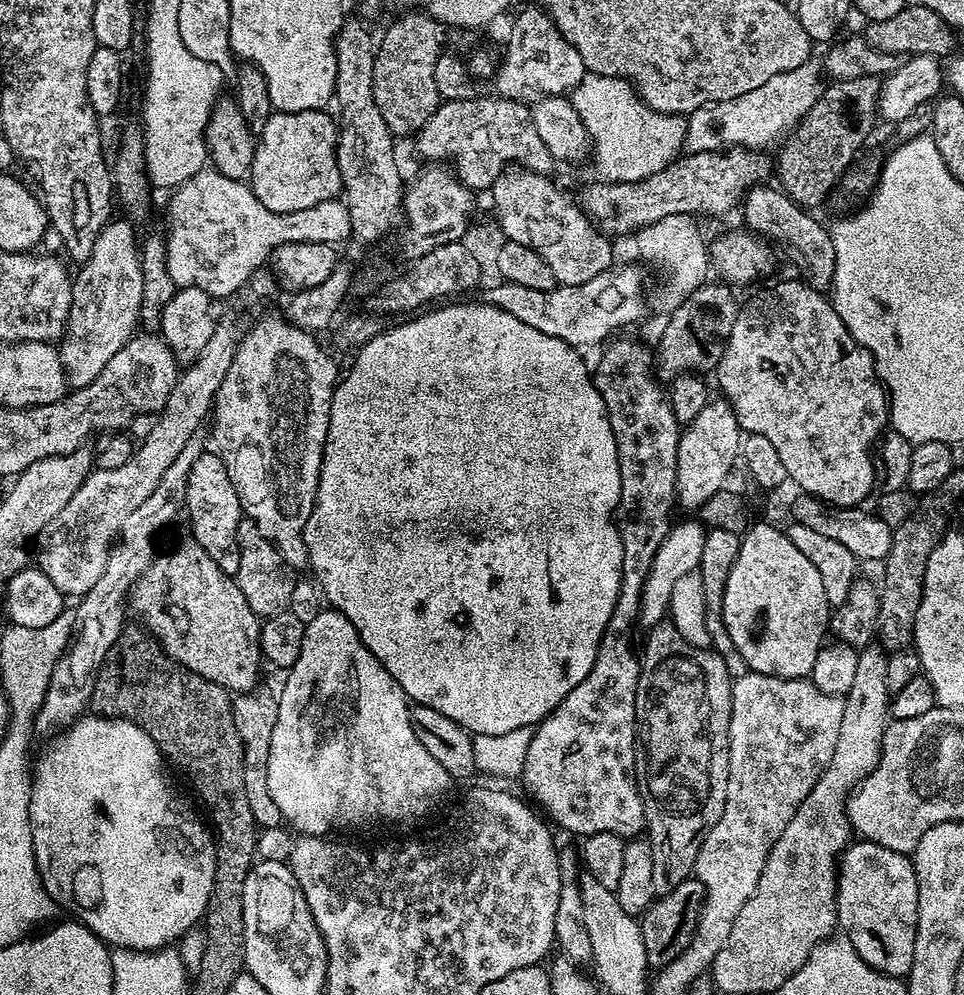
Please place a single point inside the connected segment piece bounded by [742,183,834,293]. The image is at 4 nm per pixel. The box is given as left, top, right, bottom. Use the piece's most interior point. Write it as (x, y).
(807, 245)

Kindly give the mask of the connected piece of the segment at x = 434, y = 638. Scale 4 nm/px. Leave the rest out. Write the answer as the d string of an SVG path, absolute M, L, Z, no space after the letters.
M444 302L439 306L429 307L411 318L404 318L401 324L385 327L370 342L366 342L355 353L356 361L348 373L343 373L342 379L337 383L332 401L330 402L330 426L326 434L326 446L324 447L324 461L320 471L320 481L316 491L316 505L310 516L310 522L303 530L304 545L308 551L308 568L316 575L324 596L329 600L331 607L340 612L358 630L362 642L382 662L382 666L402 686L402 690L408 695L412 704L430 706L430 710L438 710L438 714L446 714L446 718L454 718L458 726L462 726L473 736L482 734L510 734L510 730L519 728L532 728L552 713L586 678L596 661L598 646L602 634L606 630L606 622L610 622L610 614L614 614L614 602L618 602L618 590L622 582L622 542L614 517L620 507L620 491L622 490L622 474L618 474L618 450L614 442L614 434L610 426L610 418L606 406L602 402L602 394L598 394L596 381L590 371L590 364L583 360L581 353L572 345L567 344L562 338L551 337L542 330L536 330L534 326L526 326L526 322L518 322L514 314L506 314L493 304L477 302L477 304L452 304L456 302Z

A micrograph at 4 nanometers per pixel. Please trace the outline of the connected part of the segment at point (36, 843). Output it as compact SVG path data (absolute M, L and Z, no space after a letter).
M84 714L79 717L75 722L68 725L59 734L53 735L52 740L48 744L48 749L40 756L40 761L35 761L34 775L32 776L32 797L30 798L30 826L32 827L32 853L36 859L36 865L38 866L38 874L42 878L45 890L50 894L50 898L55 900L57 905L61 909L69 908L73 912L75 919L79 923L83 924L85 928L88 928L95 934L95 936L104 941L105 944L111 946L113 949L118 948L135 948L137 951L151 951L159 950L163 947L175 945L176 939L179 936L184 936L192 927L199 925L204 919L204 911L208 909L208 903L210 902L210 890L214 886L214 870L216 869L216 845L214 843L214 836L211 831L187 808L186 805L180 801L180 796L176 792L172 792L172 784L168 781L168 776L164 773L166 769L166 761L163 756L160 755L160 748L154 742L154 738L150 738L150 734L146 734L146 730L142 730L136 725L133 720L127 720L118 716L102 716L99 714Z

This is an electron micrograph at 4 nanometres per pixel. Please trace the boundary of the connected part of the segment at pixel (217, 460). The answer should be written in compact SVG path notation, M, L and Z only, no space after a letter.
M205 450L191 467L184 501L186 514L188 512L190 516L193 543L205 550L225 575L234 576L238 570L238 564L229 550L235 547L239 539L240 522L243 522L244 515L237 491L230 482L225 462L217 451Z

